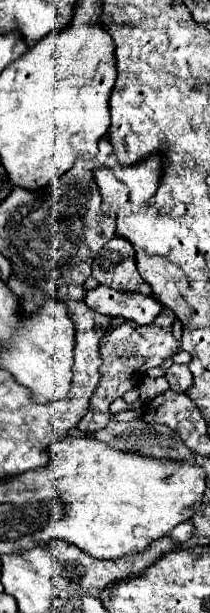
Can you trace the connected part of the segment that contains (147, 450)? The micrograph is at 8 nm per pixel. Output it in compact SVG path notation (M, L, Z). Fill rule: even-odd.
M140 419L130 423L110 421L104 429L88 433L90 437L110 443L120 451L134 451L142 455L152 455L158 459L190 459L194 461L192 451L184 445L180 435L166 425L148 425Z

